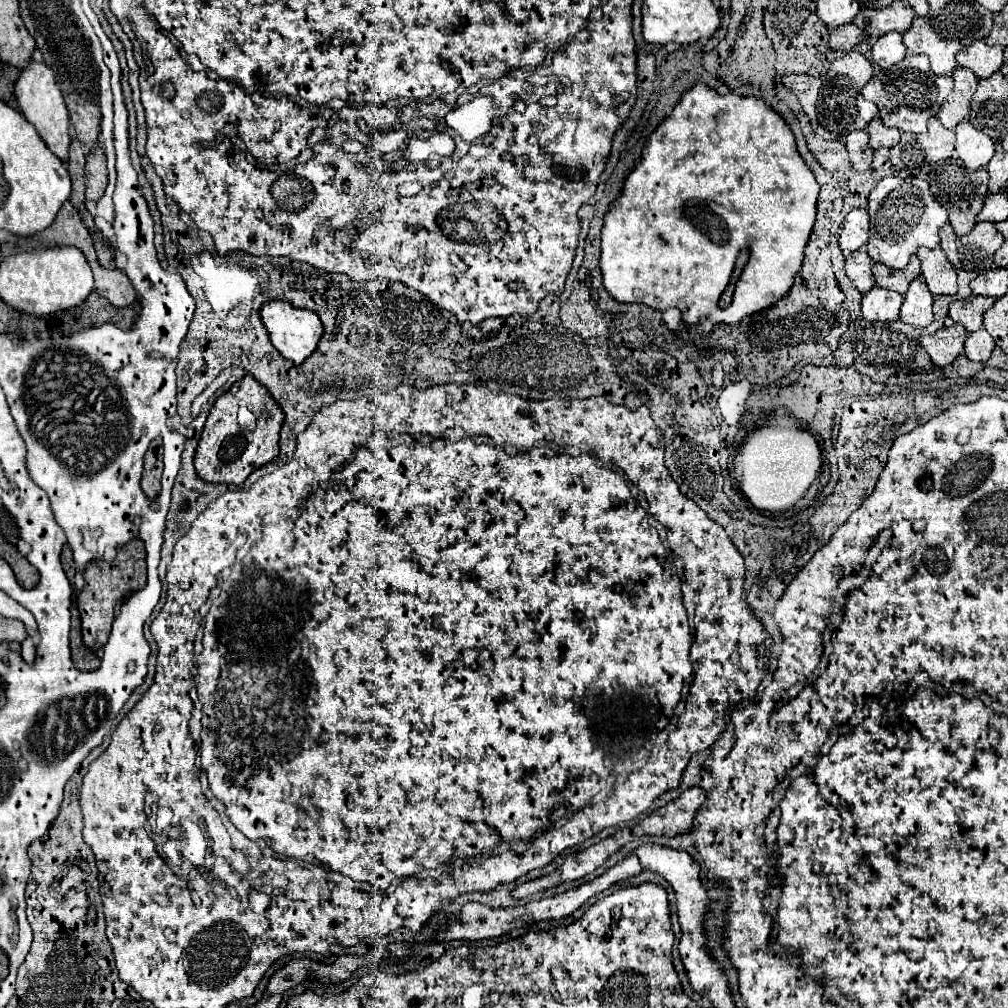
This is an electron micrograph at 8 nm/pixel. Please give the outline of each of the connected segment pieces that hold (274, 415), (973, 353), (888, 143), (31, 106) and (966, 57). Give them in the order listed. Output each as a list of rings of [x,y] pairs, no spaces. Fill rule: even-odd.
[[[245,376],[239,382],[235,382],[225,394],[221,394],[217,398],[217,402],[213,404],[201,440],[197,442],[197,450],[195,450],[195,470],[197,476],[203,482],[209,484],[243,484],[245,478],[261,468],[263,464],[275,460],[279,456],[279,430],[283,424],[283,410],[279,408],[279,404],[269,396],[269,392],[265,392],[265,388],[255,382],[253,376]],[[245,406],[249,408],[255,416],[257,416],[257,428],[253,432],[241,430],[237,424],[237,410]],[[267,408],[269,416],[263,416],[263,410]]]
[[[985,328],[967,334],[965,356],[969,360],[973,360],[973,362],[985,362],[991,356],[993,348],[995,348],[995,342],[993,342],[993,338],[989,336],[989,332]]]
[[[875,116],[869,126],[867,126],[867,134],[869,134],[869,146],[873,150],[879,150],[879,148],[891,148],[897,144],[901,132],[897,128],[885,128],[881,118]]]
[[[31,58],[15,82],[15,96],[17,96],[21,112],[37,128],[39,136],[45,140],[49,150],[55,156],[59,156],[61,160],[67,160],[67,146],[71,142],[71,138],[69,138],[69,112],[63,102],[61,90],[57,88],[53,70],[49,66],[45,66],[43,62],[37,62],[35,58]]]
[[[977,40],[965,50],[957,52],[957,64],[973,70],[977,78],[989,78],[1003,64],[1003,48],[987,46],[983,40]]]

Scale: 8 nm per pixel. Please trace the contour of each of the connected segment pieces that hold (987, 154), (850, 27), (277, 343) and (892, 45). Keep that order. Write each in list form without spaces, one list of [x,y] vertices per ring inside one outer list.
[[[969,120],[957,124],[955,134],[957,134],[955,150],[957,156],[965,162],[965,166],[971,170],[979,170],[981,166],[987,166],[987,162],[995,154],[993,140],[981,130],[977,130]]]
[[[845,24],[837,28],[829,28],[829,48],[849,52],[857,44],[865,40],[865,32],[859,30],[855,24]]]
[[[273,300],[273,302],[263,304],[259,314],[261,314],[261,320],[265,324],[265,330],[269,334],[271,344],[279,350],[279,354],[285,360],[291,360],[293,364],[301,364],[317,348],[317,342],[323,334],[323,326],[321,326],[321,320],[315,312],[293,308],[289,302],[283,302],[283,300]]]
[[[889,32],[881,36],[873,46],[871,46],[871,60],[879,68],[887,68],[899,60],[903,60],[907,54],[901,34],[899,32]]]

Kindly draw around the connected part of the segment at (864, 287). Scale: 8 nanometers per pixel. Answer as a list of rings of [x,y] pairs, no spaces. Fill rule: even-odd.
[[[863,248],[847,254],[847,258],[845,258],[847,276],[857,286],[857,290],[861,294],[865,294],[867,290],[871,290],[875,286],[875,278],[871,274],[871,266],[873,266],[873,260],[869,258],[869,254]]]

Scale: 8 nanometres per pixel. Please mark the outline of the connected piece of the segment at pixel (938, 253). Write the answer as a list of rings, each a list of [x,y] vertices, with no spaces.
[[[939,246],[919,248],[917,256],[921,260],[923,278],[929,284],[931,294],[955,294],[957,292],[955,268],[945,258],[945,252]]]

